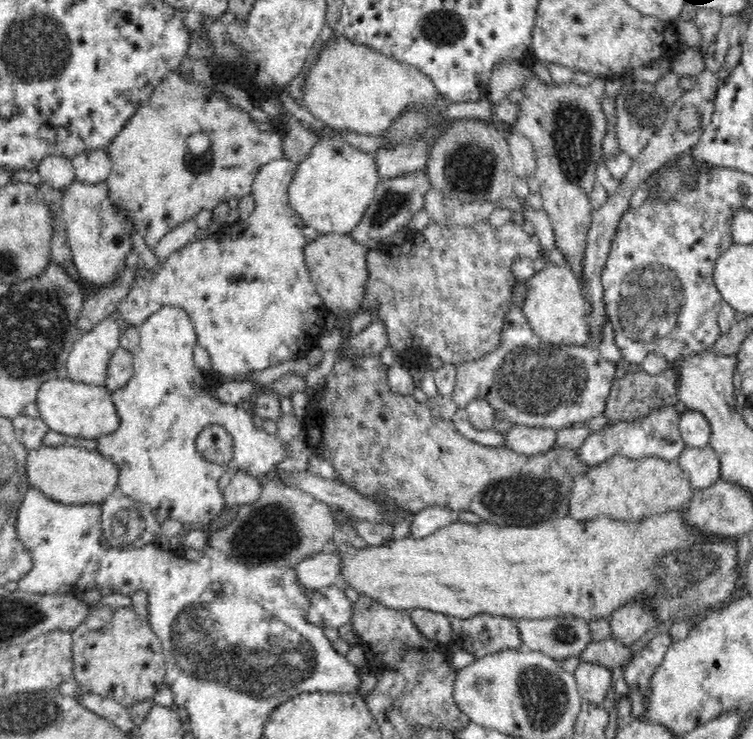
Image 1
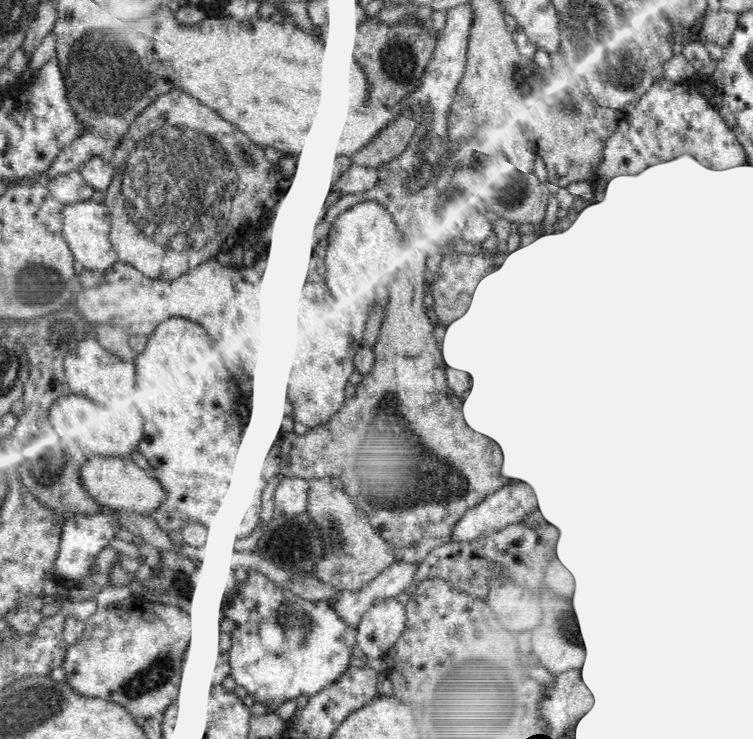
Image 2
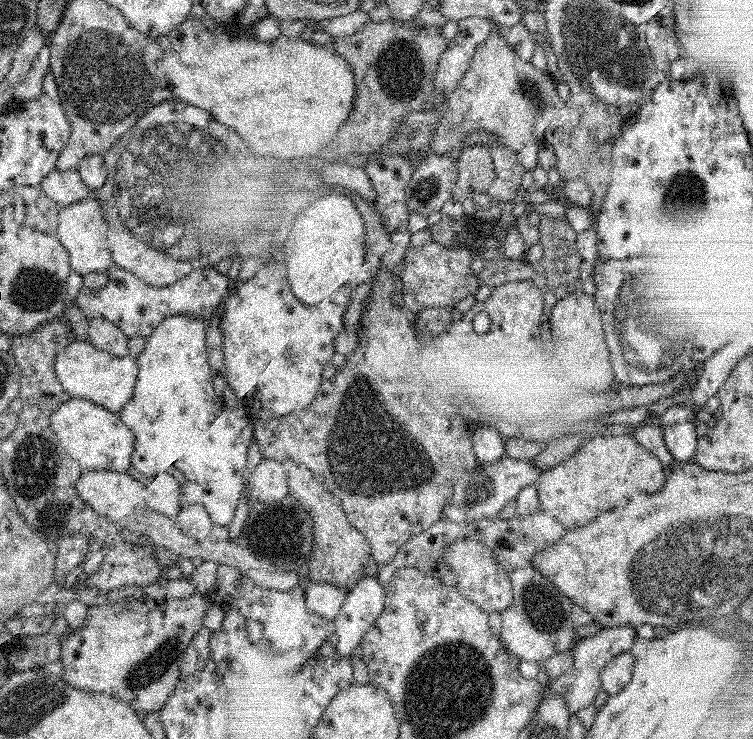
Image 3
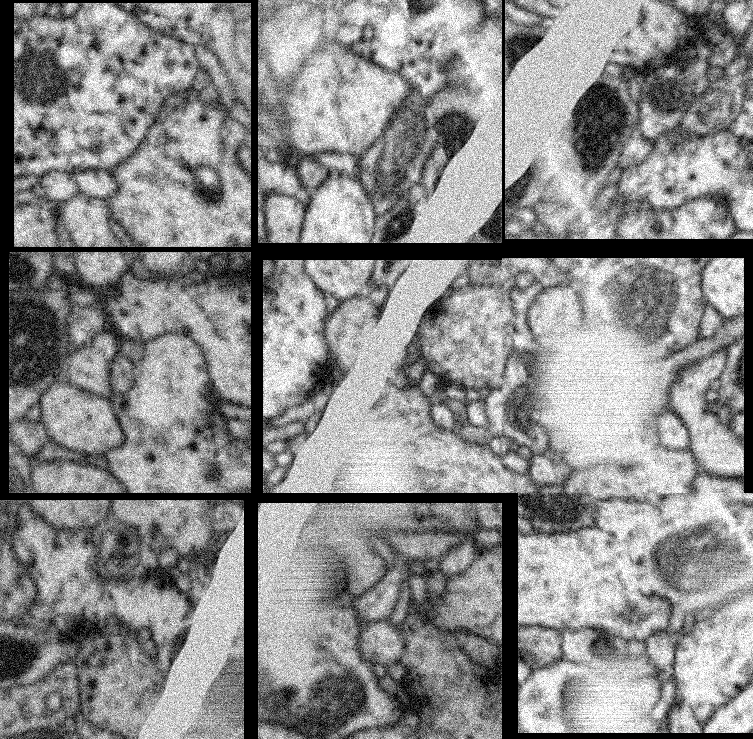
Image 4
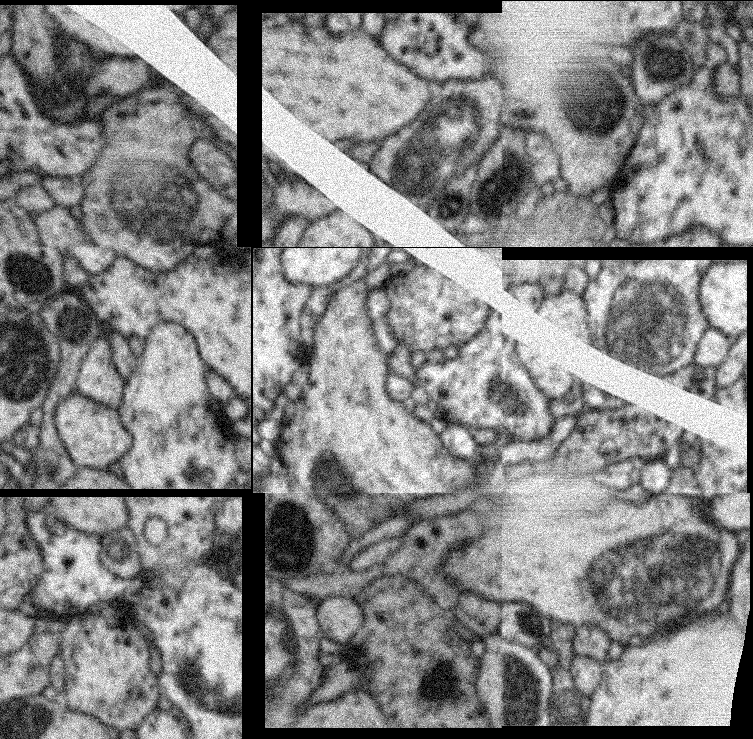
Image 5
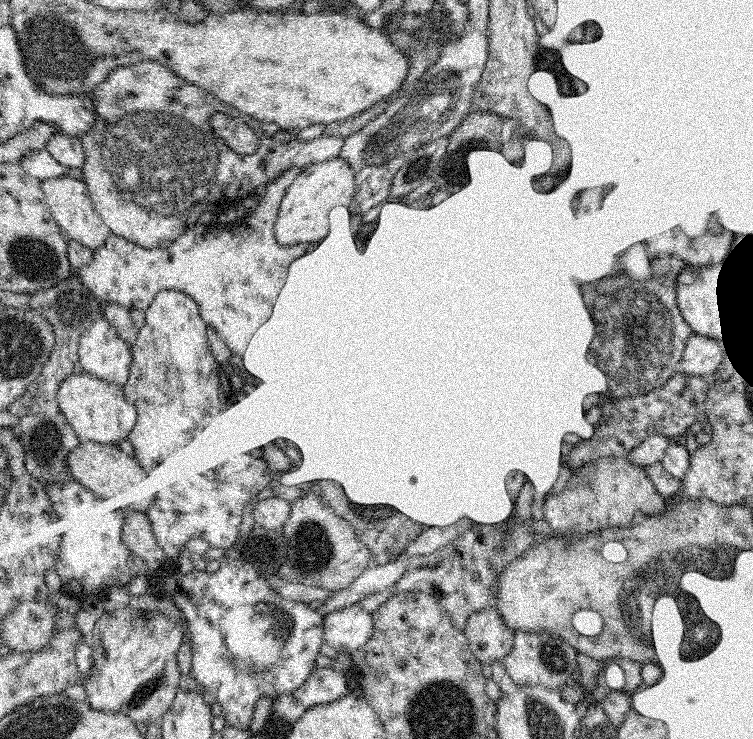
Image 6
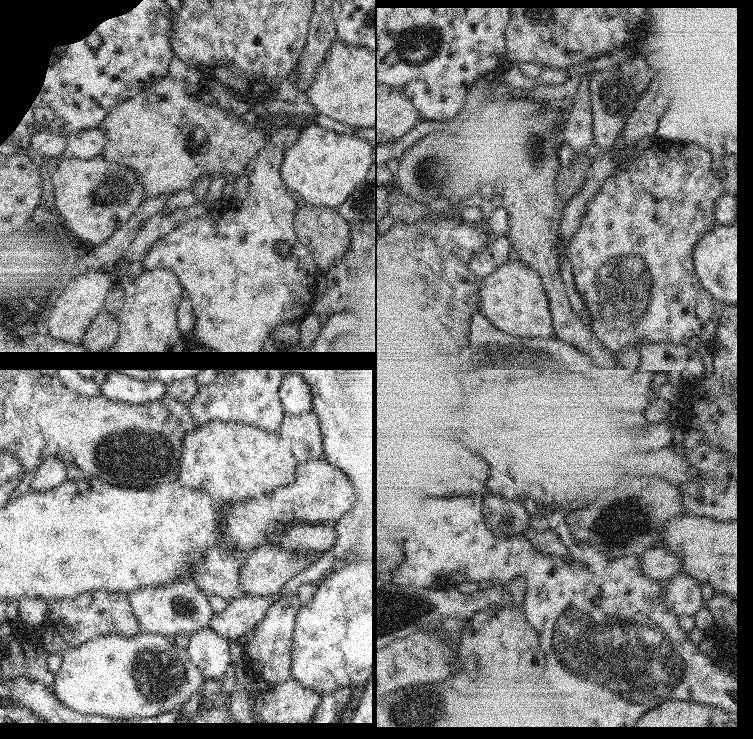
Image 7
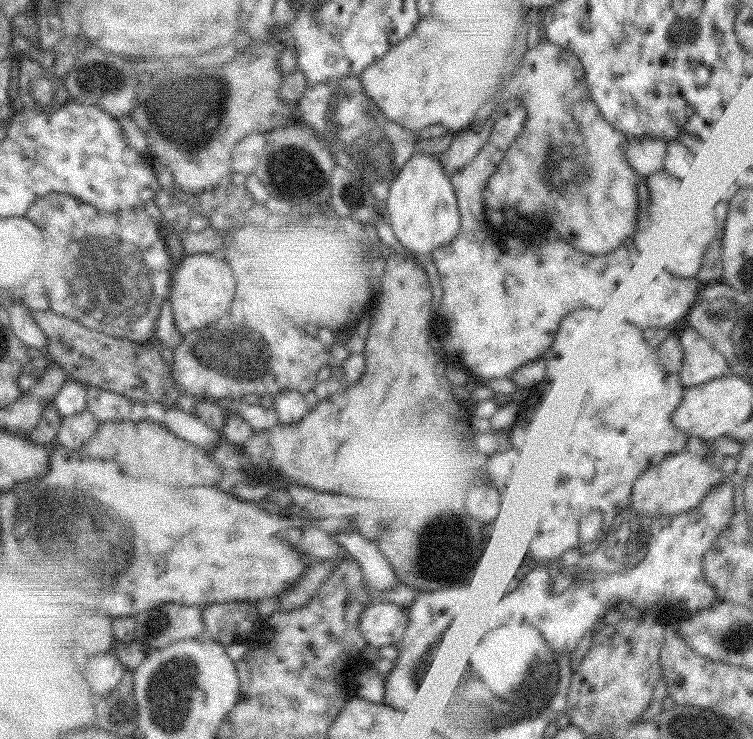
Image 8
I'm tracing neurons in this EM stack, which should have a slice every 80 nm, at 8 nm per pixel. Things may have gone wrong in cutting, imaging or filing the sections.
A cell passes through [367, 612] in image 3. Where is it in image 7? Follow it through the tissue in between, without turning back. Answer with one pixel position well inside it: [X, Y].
[683, 596]

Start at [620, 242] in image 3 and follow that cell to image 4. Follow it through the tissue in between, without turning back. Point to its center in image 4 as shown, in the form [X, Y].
[679, 170]

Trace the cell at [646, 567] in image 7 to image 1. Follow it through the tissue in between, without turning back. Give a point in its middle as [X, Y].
[322, 570]

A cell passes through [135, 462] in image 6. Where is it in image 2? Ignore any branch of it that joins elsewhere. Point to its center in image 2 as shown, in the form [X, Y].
[117, 483]

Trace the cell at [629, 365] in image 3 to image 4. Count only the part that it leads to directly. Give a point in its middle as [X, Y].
[644, 300]

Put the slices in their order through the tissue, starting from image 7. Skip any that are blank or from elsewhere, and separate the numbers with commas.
7, 1, 4, 8, 5, 6, 2, 3

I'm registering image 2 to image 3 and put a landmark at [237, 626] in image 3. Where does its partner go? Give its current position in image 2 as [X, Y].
[259, 639]

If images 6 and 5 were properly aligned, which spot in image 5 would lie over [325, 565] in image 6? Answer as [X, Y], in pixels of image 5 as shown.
[310, 552]

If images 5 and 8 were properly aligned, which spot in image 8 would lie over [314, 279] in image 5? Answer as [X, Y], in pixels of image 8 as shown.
[426, 251]

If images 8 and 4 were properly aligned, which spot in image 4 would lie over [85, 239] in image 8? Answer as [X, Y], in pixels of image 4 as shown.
[658, 270]

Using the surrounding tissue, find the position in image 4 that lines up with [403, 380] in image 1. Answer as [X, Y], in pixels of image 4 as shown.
[438, 417]

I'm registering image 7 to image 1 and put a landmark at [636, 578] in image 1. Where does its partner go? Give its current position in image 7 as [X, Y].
[247, 546]

